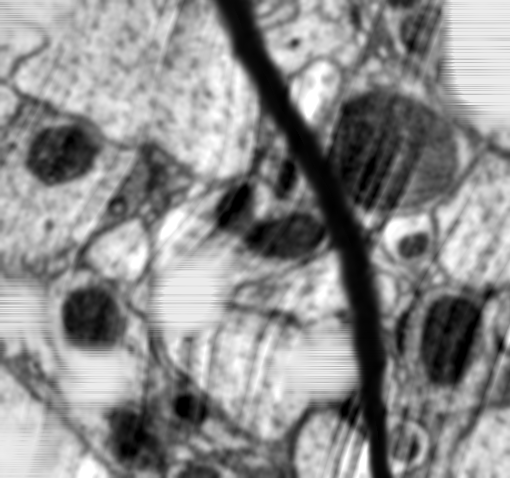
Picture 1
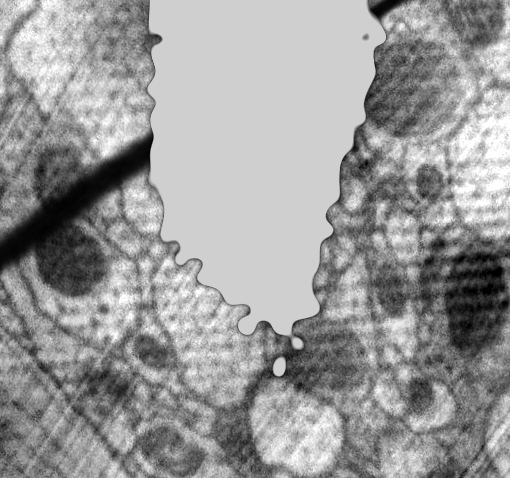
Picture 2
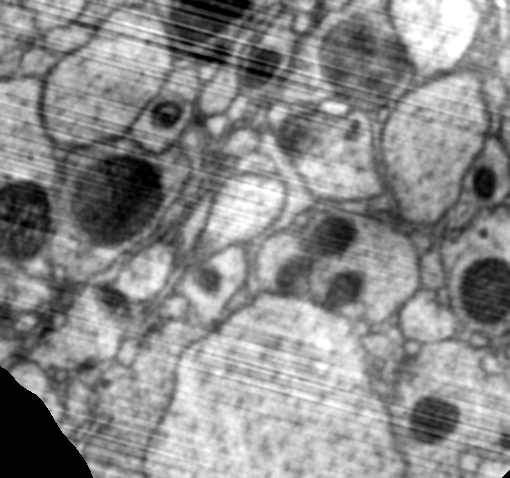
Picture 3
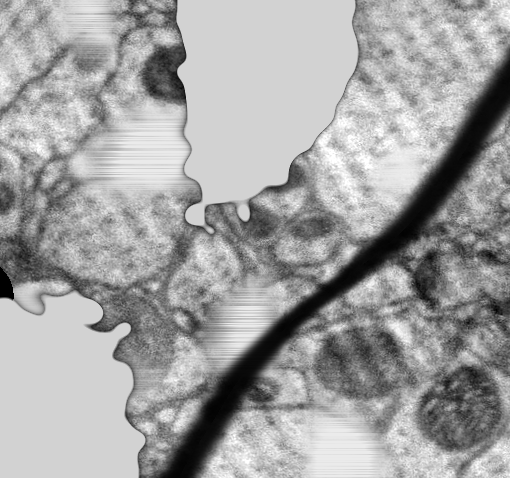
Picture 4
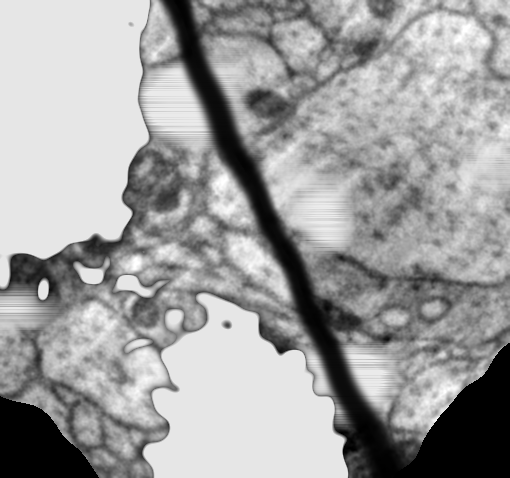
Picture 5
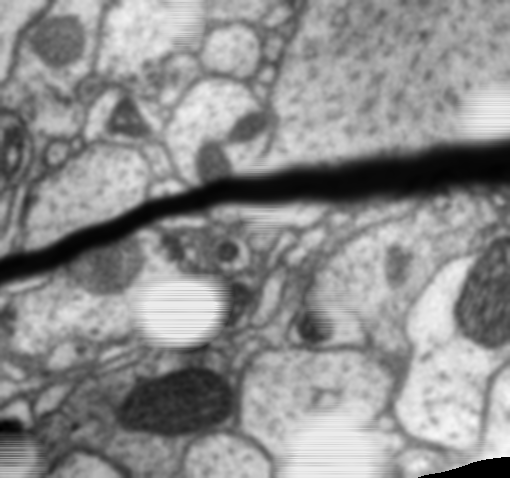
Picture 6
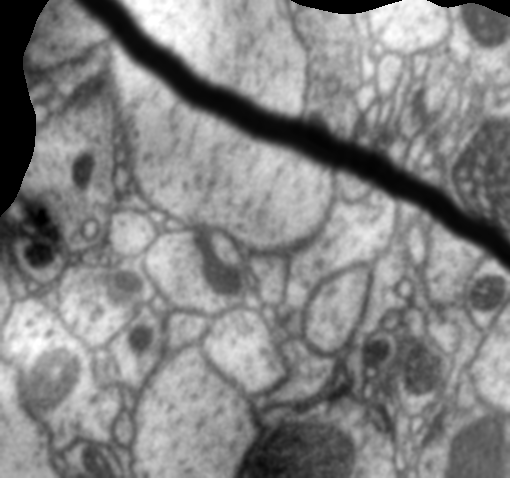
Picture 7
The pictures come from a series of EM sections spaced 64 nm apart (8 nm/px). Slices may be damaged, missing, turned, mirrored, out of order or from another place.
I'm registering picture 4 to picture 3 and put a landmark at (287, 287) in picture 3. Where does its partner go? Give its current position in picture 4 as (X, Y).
(335, 217)

